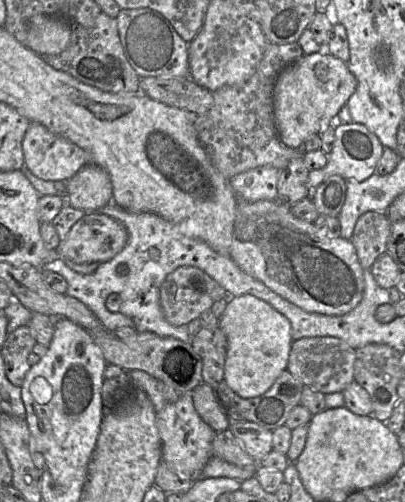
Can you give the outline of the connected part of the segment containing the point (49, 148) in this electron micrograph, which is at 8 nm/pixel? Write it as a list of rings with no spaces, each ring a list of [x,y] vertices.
[[[36,121],[29,122],[22,140],[22,151],[26,168],[37,178],[46,181],[66,182],[89,163],[89,155],[84,149]]]

